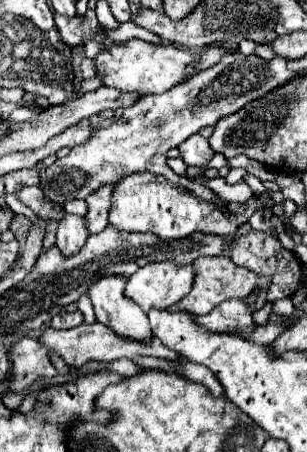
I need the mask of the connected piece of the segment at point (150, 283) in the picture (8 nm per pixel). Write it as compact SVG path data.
M169 261L147 263L127 281L125 295L145 313L151 309L167 309L185 297L193 285L193 267L177 267Z

